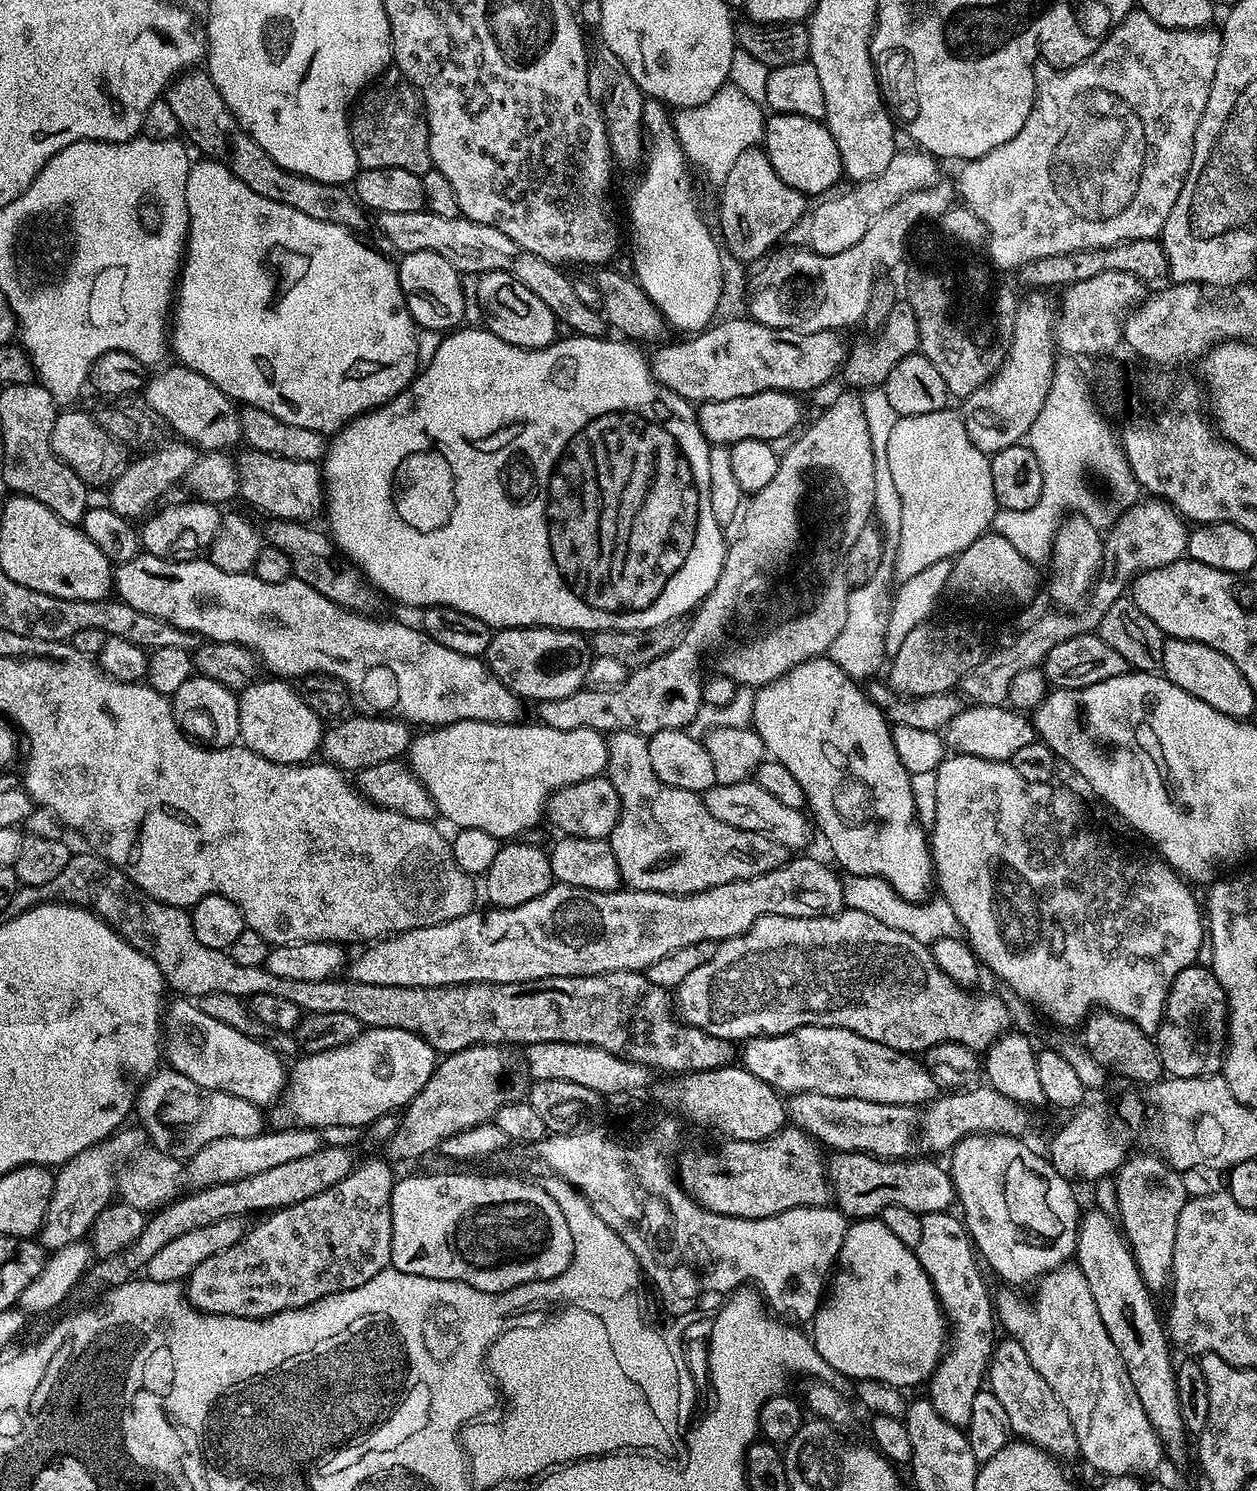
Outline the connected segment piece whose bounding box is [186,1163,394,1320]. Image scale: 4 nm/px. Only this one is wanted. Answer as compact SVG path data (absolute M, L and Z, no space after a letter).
M360 1163L353 1167L352 1173L342 1182L330 1186L330 1190L322 1190L322 1194L314 1194L314 1198L306 1198L297 1204L291 1204L289 1208L281 1208L271 1214L260 1218L256 1225L245 1231L243 1238L234 1242L226 1250L214 1254L214 1258L206 1258L202 1266L198 1266L186 1277L186 1295L193 1308L199 1308L201 1312L215 1312L218 1316L245 1316L251 1320L264 1320L267 1316L273 1316L279 1312L285 1312L291 1308L305 1308L330 1294L338 1294L346 1290L354 1290L362 1286L362 1282L370 1282L374 1274L378 1274L383 1268L392 1263L392 1186L394 1183L394 1168L390 1163L387 1168L364 1168Z

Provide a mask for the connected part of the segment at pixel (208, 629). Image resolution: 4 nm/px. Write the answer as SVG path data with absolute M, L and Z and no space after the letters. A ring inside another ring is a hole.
M139 554L115 569L114 592L134 610L142 610L187 632L197 632L205 641L236 643L247 648L277 677L331 676L344 685L351 707L365 716L395 718L412 726L443 726L459 720L515 724L521 719L521 697L515 696L481 657L446 650L446 646L426 635L423 627L411 628L396 620L376 621L372 616L364 616L368 614L363 611L346 609L295 578L281 584L262 582L252 572L226 574L206 558L165 560L163 556Z

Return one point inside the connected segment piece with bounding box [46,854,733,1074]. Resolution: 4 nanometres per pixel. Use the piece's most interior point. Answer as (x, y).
(622, 1012)

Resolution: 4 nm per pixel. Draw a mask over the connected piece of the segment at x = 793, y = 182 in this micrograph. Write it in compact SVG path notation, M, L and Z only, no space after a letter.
M785 112L769 115L764 126L762 147L782 182L809 197L819 197L841 183L842 158L827 123Z

